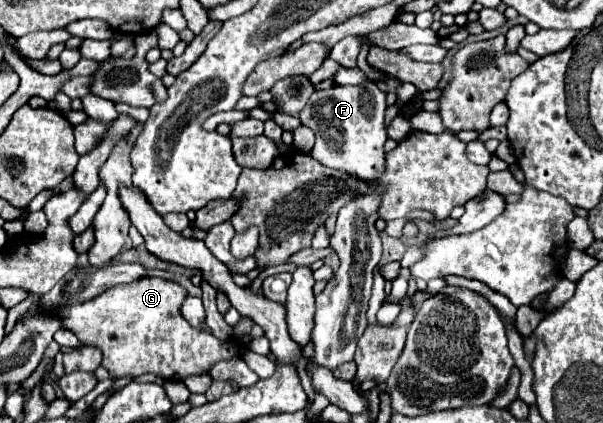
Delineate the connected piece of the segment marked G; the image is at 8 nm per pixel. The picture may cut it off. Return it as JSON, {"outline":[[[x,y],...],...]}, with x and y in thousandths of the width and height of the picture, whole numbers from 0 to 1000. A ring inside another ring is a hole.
{"outline":[[[239,652],[216,671],[189,676],[139,719],[100,728],[96,747],[106,757],[106,775],[129,790],[133,809],[169,827],[169,865],[186,894],[259,884],[272,898],[305,898],[312,889],[345,884],[358,856],[395,846],[405,832],[405,818],[391,799],[368,809],[318,775],[299,738],[308,704],[312,686],[305,676],[272,657]]]}

